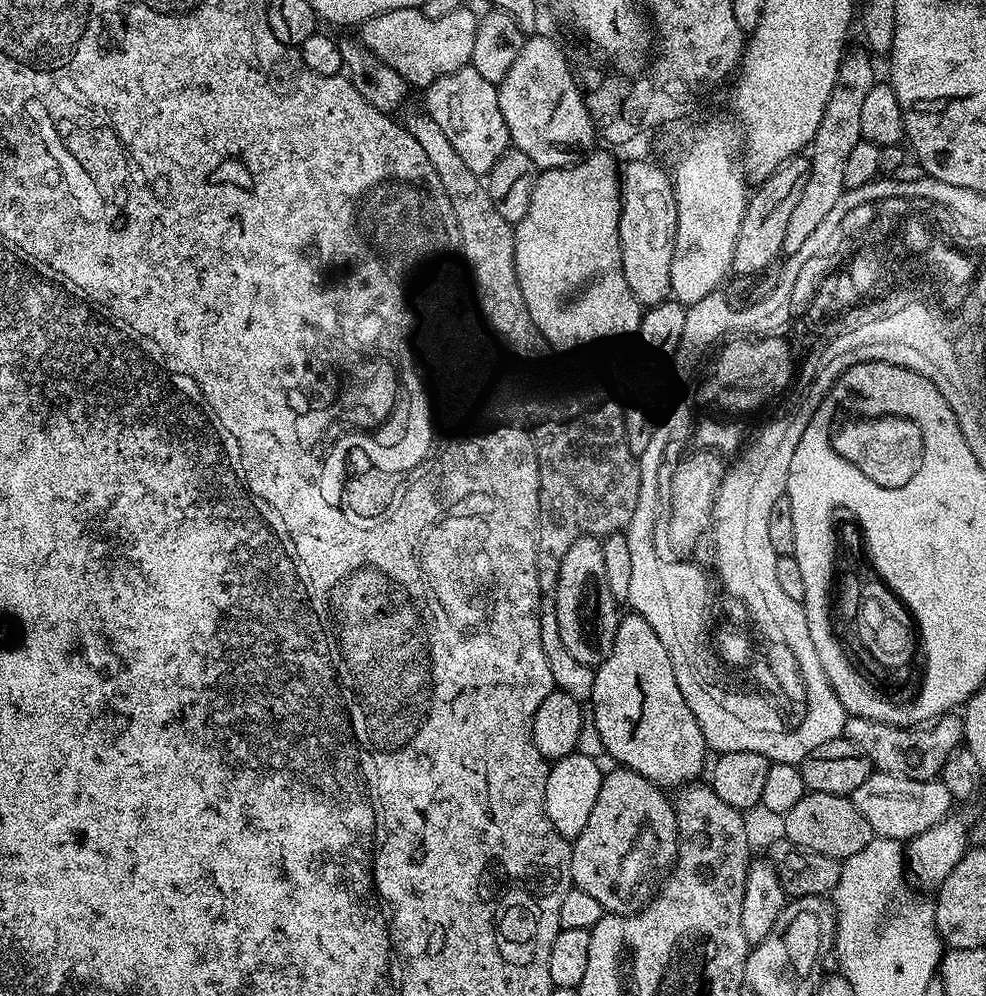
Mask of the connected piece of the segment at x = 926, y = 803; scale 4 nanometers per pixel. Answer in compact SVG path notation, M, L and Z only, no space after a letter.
M873 771L873 774L850 797L862 810L877 837L907 842L933 828L949 815L954 807L952 791L939 779L911 780L889 772Z

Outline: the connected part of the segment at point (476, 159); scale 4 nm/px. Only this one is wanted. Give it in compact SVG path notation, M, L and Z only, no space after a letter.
M471 66L440 76L427 85L428 108L444 119L452 144L462 154L466 166L477 174L487 174L499 163L510 148L510 135L504 111L500 105L500 89Z

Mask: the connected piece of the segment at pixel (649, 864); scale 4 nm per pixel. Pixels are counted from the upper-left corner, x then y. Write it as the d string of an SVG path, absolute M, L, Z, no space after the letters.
M616 766L613 769L605 775L590 822L572 844L572 882L597 899L605 913L626 916L649 907L663 889L677 863L680 825L673 801L668 801L669 793L665 789L629 768Z

